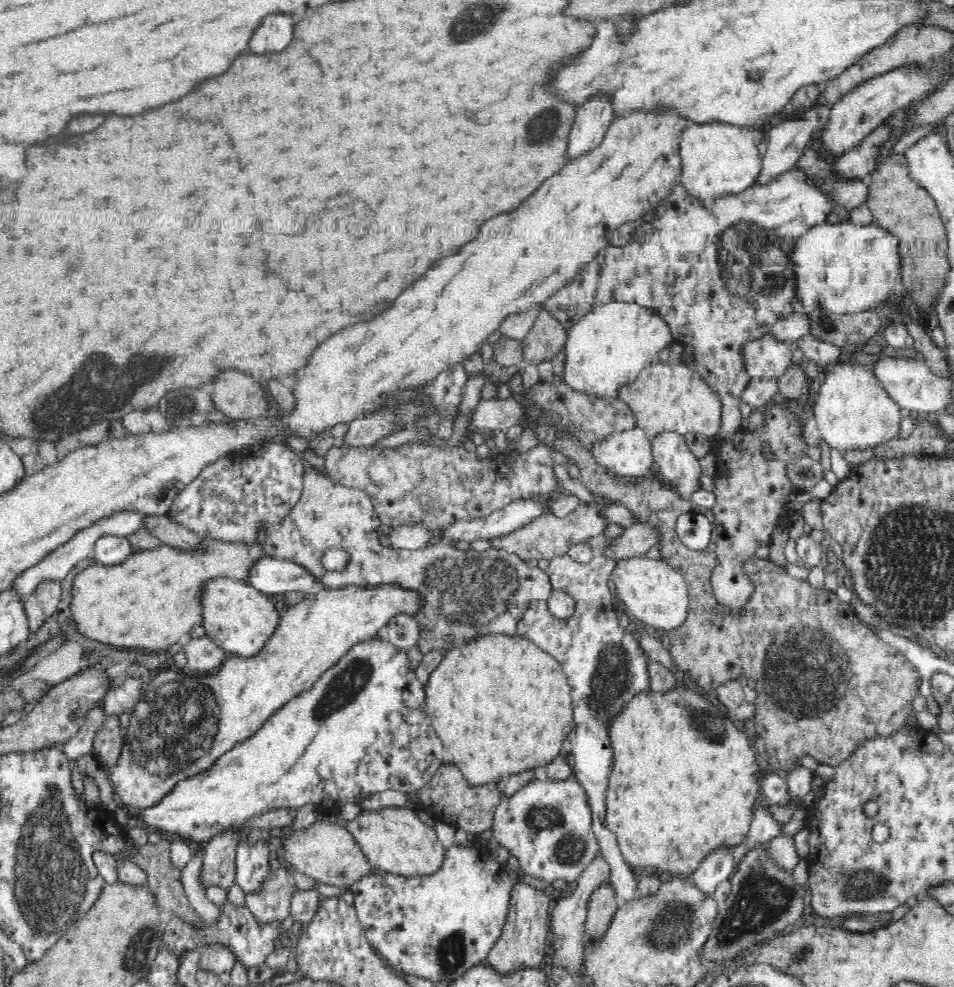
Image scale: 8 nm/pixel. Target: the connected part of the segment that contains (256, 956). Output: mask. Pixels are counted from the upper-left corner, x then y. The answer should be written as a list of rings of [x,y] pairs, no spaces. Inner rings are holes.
[[[226,899],[226,902],[219,906],[219,915],[212,923],[200,919],[197,925],[194,925],[194,922],[190,922],[189,919],[171,915],[164,926],[162,945],[169,950],[172,957],[178,960],[190,950],[203,951],[210,946],[221,946],[234,954],[235,963],[240,963],[249,969],[264,965],[265,960],[274,950],[274,944],[281,932],[280,928],[282,928],[282,921],[262,922],[248,909],[248,905],[238,905]]]

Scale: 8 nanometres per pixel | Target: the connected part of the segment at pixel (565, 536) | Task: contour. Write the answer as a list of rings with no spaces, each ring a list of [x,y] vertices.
[[[593,499],[576,507],[568,516],[559,517],[549,510],[540,516],[533,518],[522,528],[491,541],[493,548],[509,551],[524,561],[532,558],[535,560],[547,560],[568,554],[570,548],[578,543],[586,545],[592,538],[600,536],[608,528],[608,520],[602,516],[602,504],[608,504],[607,500]]]

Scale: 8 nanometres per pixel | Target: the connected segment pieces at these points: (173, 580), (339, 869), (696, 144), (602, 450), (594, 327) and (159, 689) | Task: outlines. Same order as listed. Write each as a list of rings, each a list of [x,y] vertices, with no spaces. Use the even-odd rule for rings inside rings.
[[[258,526],[253,541],[226,541],[210,533],[202,534],[201,543],[195,549],[179,549],[160,543],[156,548],[132,553],[124,562],[106,566],[89,562],[74,580],[72,594],[72,617],[78,632],[88,638],[106,644],[107,648],[137,648],[145,652],[164,652],[188,634],[194,626],[202,626],[206,586],[216,578],[230,577],[247,580],[250,568],[265,556],[266,536],[271,530]],[[256,548],[258,556],[252,556]]]
[[[316,821],[310,828],[294,830],[284,827],[275,830],[280,837],[280,852],[284,860],[298,872],[308,875],[316,882],[348,890],[349,886],[361,876],[367,875],[372,868],[360,850],[353,836],[338,823]]]
[[[691,122],[684,129],[680,142],[680,184],[690,197],[705,203],[739,194],[758,181],[766,151],[764,129],[719,122]]]
[[[641,428],[617,431],[592,444],[592,454],[598,464],[616,476],[636,479],[645,475],[653,464],[651,436]]]
[[[635,302],[596,305],[567,332],[564,381],[590,396],[616,397],[617,388],[631,383],[646,367],[658,362],[658,354],[672,344],[670,325],[656,309]]]
[[[382,583],[379,585],[351,584],[345,587],[338,587],[337,589],[322,587],[317,591],[315,590],[312,593],[307,593],[307,597],[301,602],[299,601],[297,604],[294,604],[294,606],[285,607],[281,612],[278,630],[274,632],[274,636],[270,638],[266,646],[264,646],[256,656],[252,658],[239,657],[238,655],[228,656],[226,662],[224,662],[216,674],[212,674],[205,670],[201,672],[186,666],[179,672],[157,671],[151,678],[143,680],[140,703],[135,708],[126,710],[119,717],[123,737],[123,750],[120,759],[117,760],[117,763],[113,766],[110,773],[108,773],[110,783],[113,786],[115,794],[118,796],[118,801],[123,807],[130,811],[142,810],[157,803],[165,794],[168,794],[172,790],[172,787],[176,785],[177,782],[185,778],[190,778],[200,771],[203,771],[205,768],[212,766],[212,763],[220,758],[222,754],[226,754],[228,750],[232,750],[234,746],[237,746],[240,742],[253,736],[253,734],[280,710],[282,706],[285,706],[286,702],[289,702],[291,698],[298,696],[298,694],[302,692],[311,690],[311,687],[322,677],[324,671],[334,666],[334,663],[337,663],[338,659],[343,654],[346,654],[346,651],[350,650],[351,646],[376,636],[382,628],[390,624],[392,618],[400,616],[400,614],[407,614],[415,618],[416,614],[420,613],[424,606],[426,606],[426,600],[420,589],[405,587],[398,583]]]

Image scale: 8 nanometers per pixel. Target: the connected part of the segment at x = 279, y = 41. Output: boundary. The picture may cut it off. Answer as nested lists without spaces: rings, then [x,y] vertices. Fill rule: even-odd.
[[[284,14],[266,16],[262,26],[254,32],[250,40],[250,52],[260,54],[260,52],[284,50],[292,40],[292,28],[294,28],[294,22],[290,16],[284,16]]]

